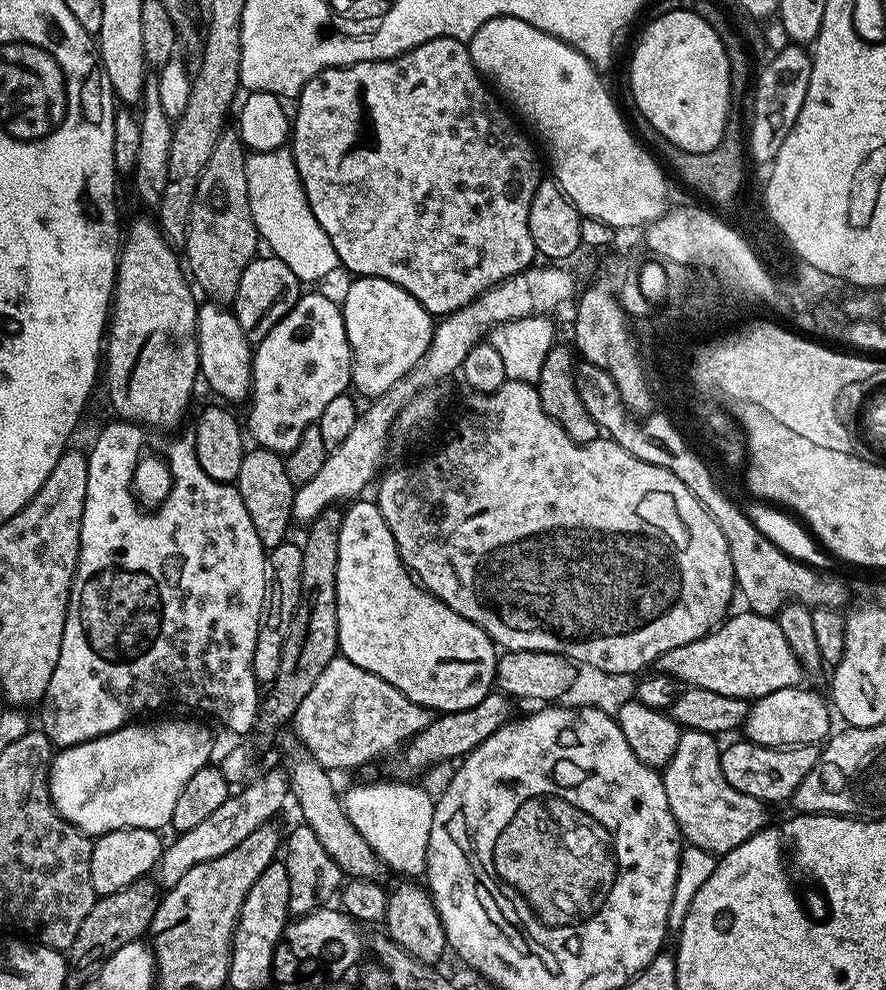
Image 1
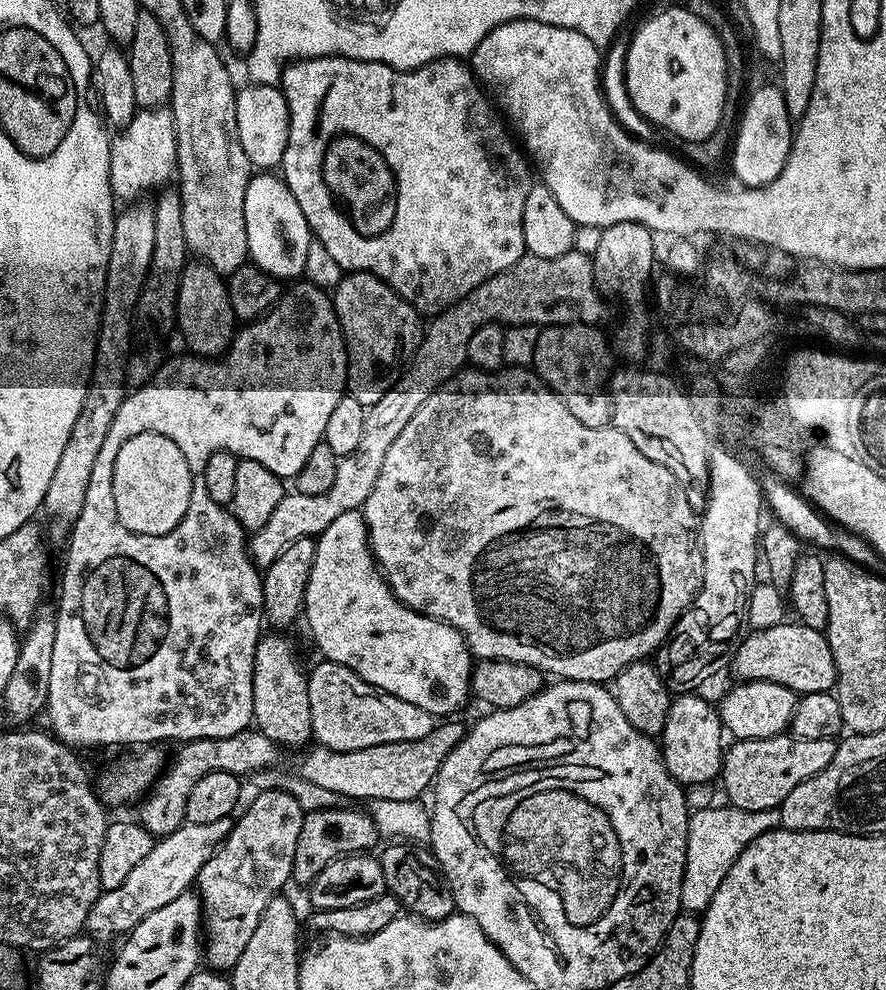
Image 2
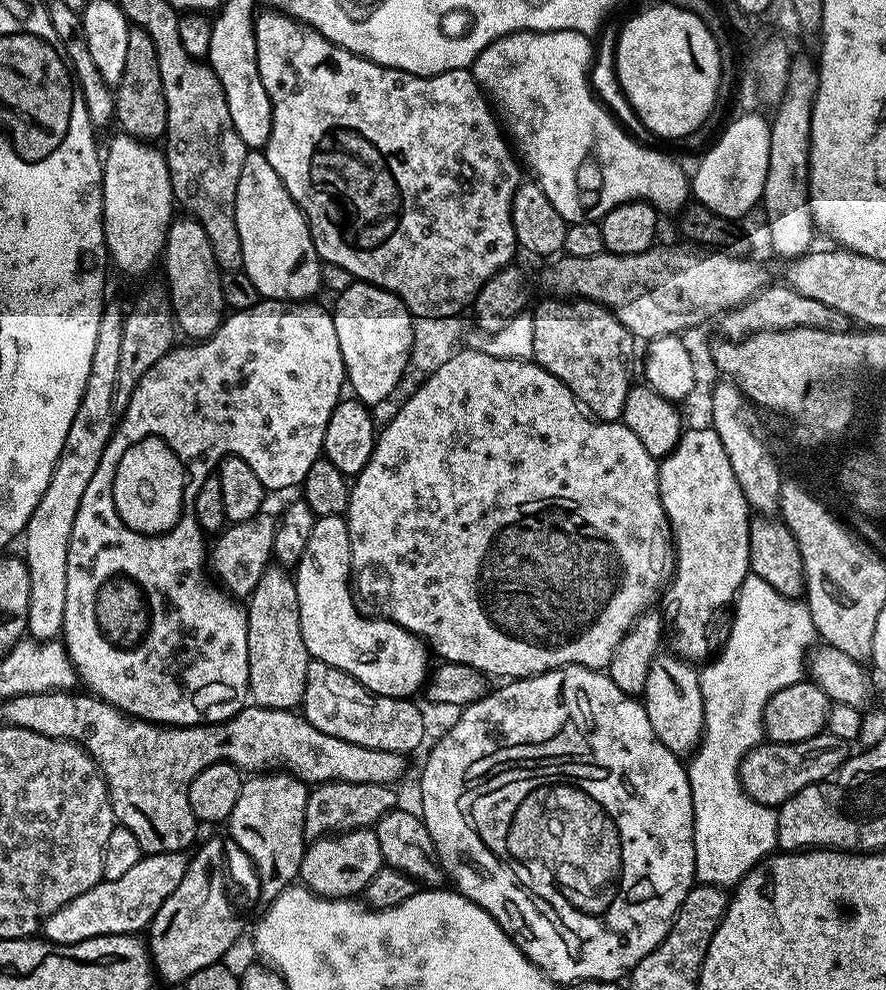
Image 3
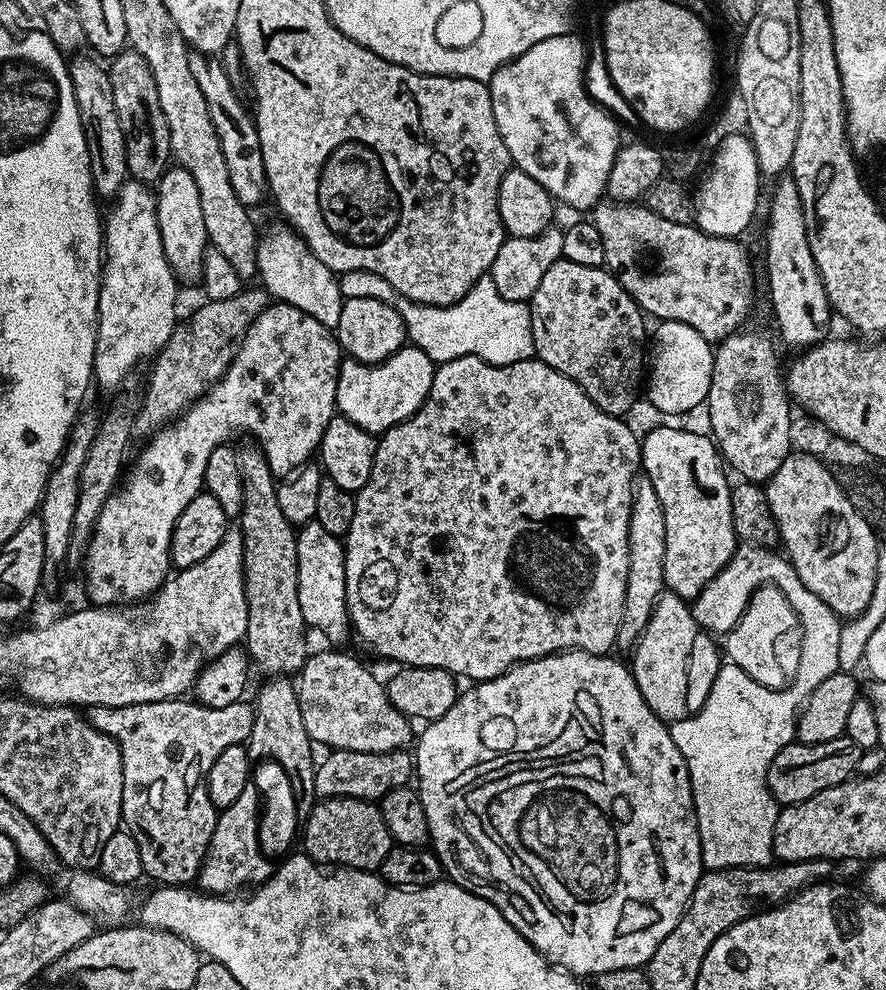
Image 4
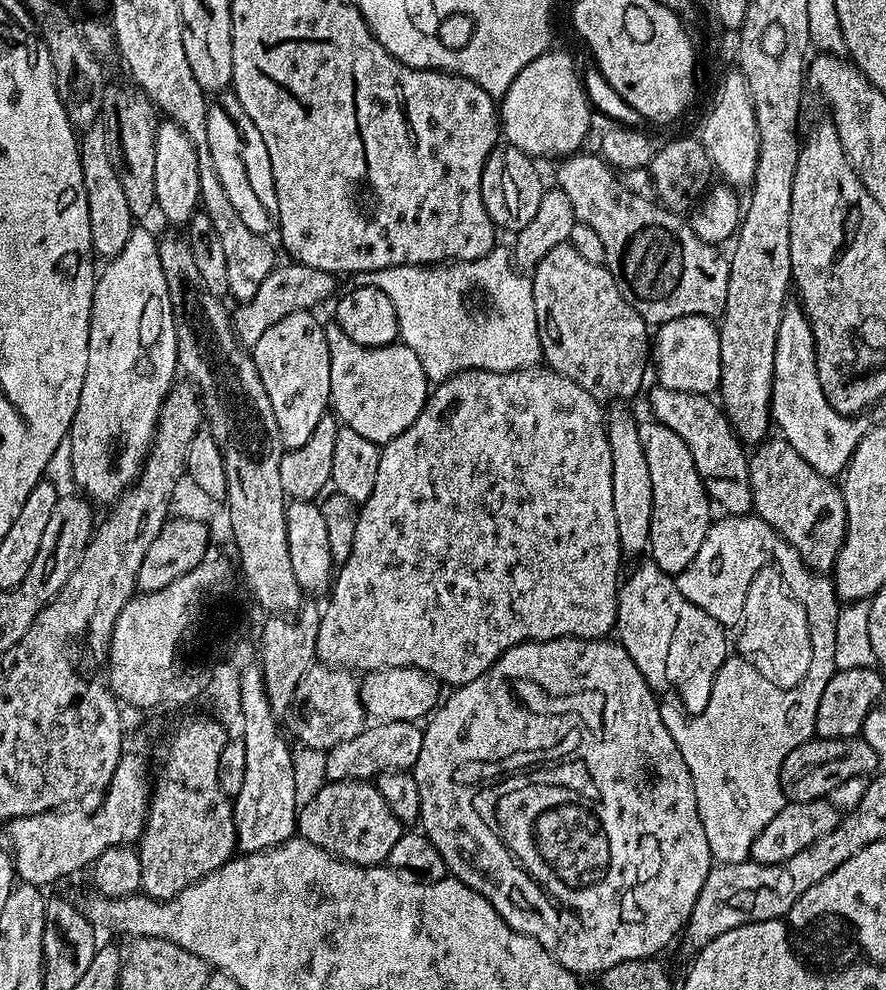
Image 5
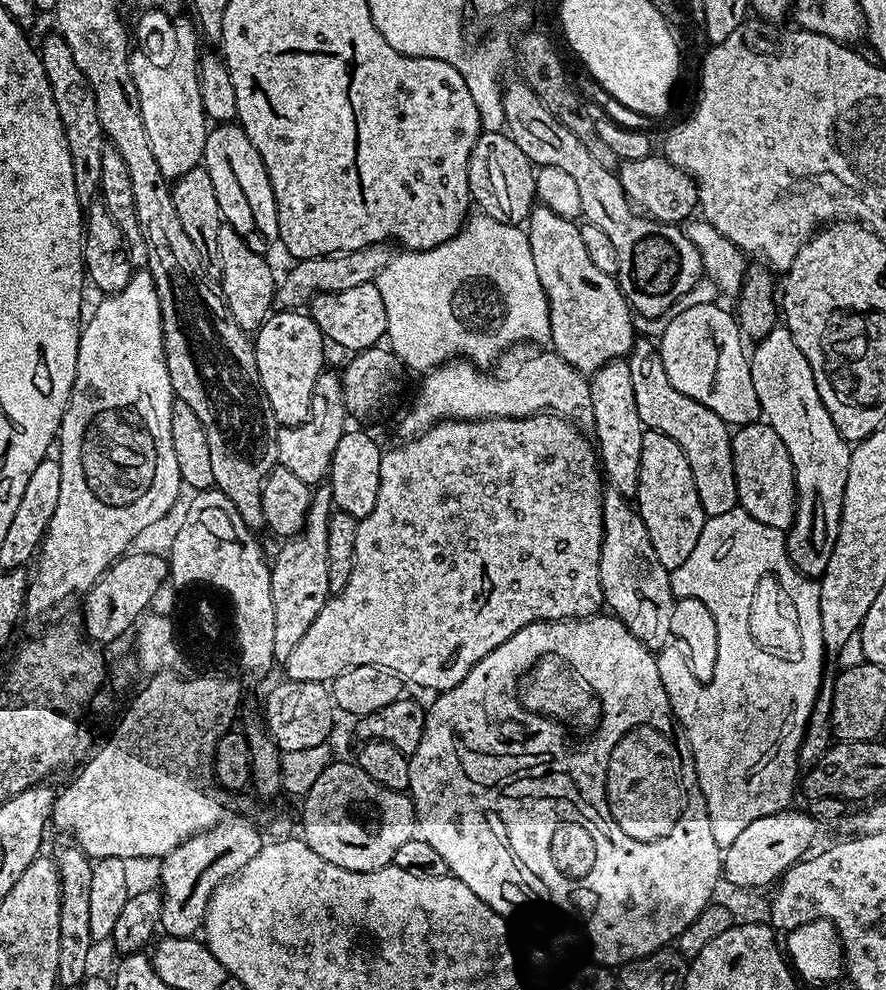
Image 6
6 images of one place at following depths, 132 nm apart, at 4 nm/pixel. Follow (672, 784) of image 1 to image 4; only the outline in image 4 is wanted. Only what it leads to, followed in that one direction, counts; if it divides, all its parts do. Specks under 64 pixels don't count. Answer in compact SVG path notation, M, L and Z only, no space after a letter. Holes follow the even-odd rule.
M665 591L658 598L646 630L630 653L634 682L642 698L646 698L646 706L654 710L659 720L671 722L689 715L686 706L687 663L690 662L691 646L697 633L698 625L692 617L689 601Z

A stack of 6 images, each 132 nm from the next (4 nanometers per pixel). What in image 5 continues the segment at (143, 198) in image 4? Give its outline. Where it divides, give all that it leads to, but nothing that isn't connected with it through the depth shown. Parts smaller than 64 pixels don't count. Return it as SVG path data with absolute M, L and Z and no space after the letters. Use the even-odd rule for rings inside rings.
M144 226L133 227L130 238L126 238L126 246L122 246L122 254L103 266L105 268L96 278L92 303L86 378L82 382L78 410L72 419L66 444L68 456L72 459L72 480L81 488L79 491L97 505L111 506L141 474L148 450L152 447L152 436L156 433L160 407L177 379L178 365L174 314L166 290L166 278L162 274L162 262L158 258L157 237L152 237Z

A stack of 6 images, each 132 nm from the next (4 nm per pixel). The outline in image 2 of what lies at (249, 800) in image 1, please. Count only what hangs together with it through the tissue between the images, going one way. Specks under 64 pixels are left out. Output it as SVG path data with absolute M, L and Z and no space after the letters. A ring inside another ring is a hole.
M231 819L201 824L185 822L168 836L159 837L153 843L150 854L146 854L146 858L142 858L142 862L134 866L134 871L127 876L126 882L122 882L122 886L109 892L101 891L88 915L87 931L92 934L127 934L134 926L138 926L138 922L142 922L142 918L154 914L154 910L162 910L166 902L174 902L174 898L178 898L195 885L196 876L202 870L202 866L223 844L232 826Z

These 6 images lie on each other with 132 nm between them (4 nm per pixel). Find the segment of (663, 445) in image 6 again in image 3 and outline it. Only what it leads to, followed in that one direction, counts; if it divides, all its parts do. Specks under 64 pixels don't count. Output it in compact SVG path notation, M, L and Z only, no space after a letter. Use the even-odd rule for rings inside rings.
M714 428L708 429L692 429L681 435L679 443L676 444L676 449L663 457L658 464L660 470L660 497L662 498L662 506L665 514L668 515L668 526L672 530L672 543L676 549L676 570L672 574L672 582L668 585L662 596L662 615L666 625L666 640L672 643L671 651L679 656L682 660L689 662L704 662L713 655L712 643L716 640L716 628L712 623L719 618L724 612L724 607L735 605L736 596L740 592L740 587L744 579L750 575L748 559L750 558L750 507L747 498L744 497L743 490L738 484L738 478L735 477L734 470L731 469L730 459L727 457L726 450L723 449L721 438L715 432Z

